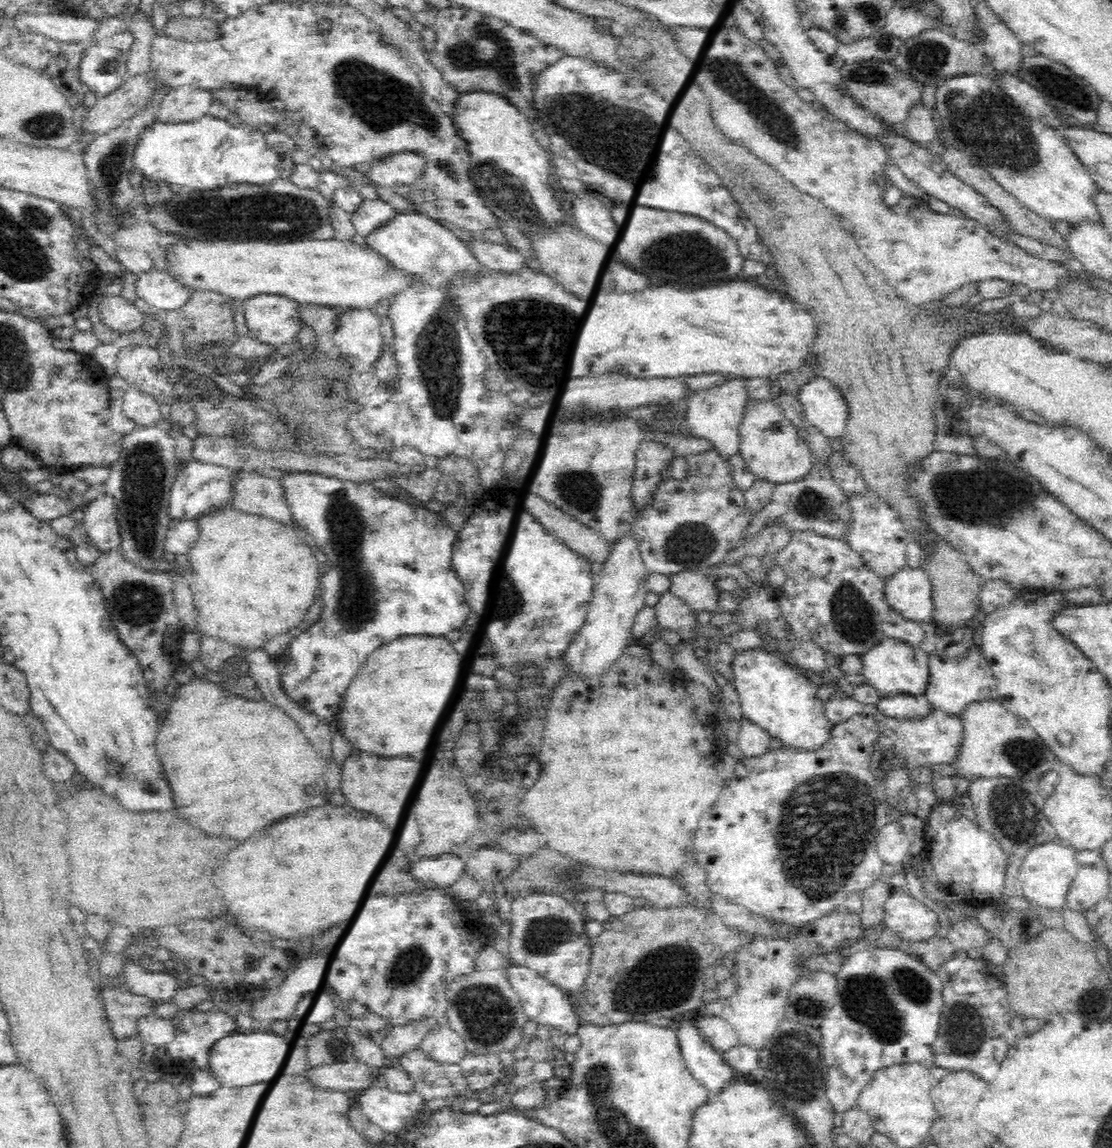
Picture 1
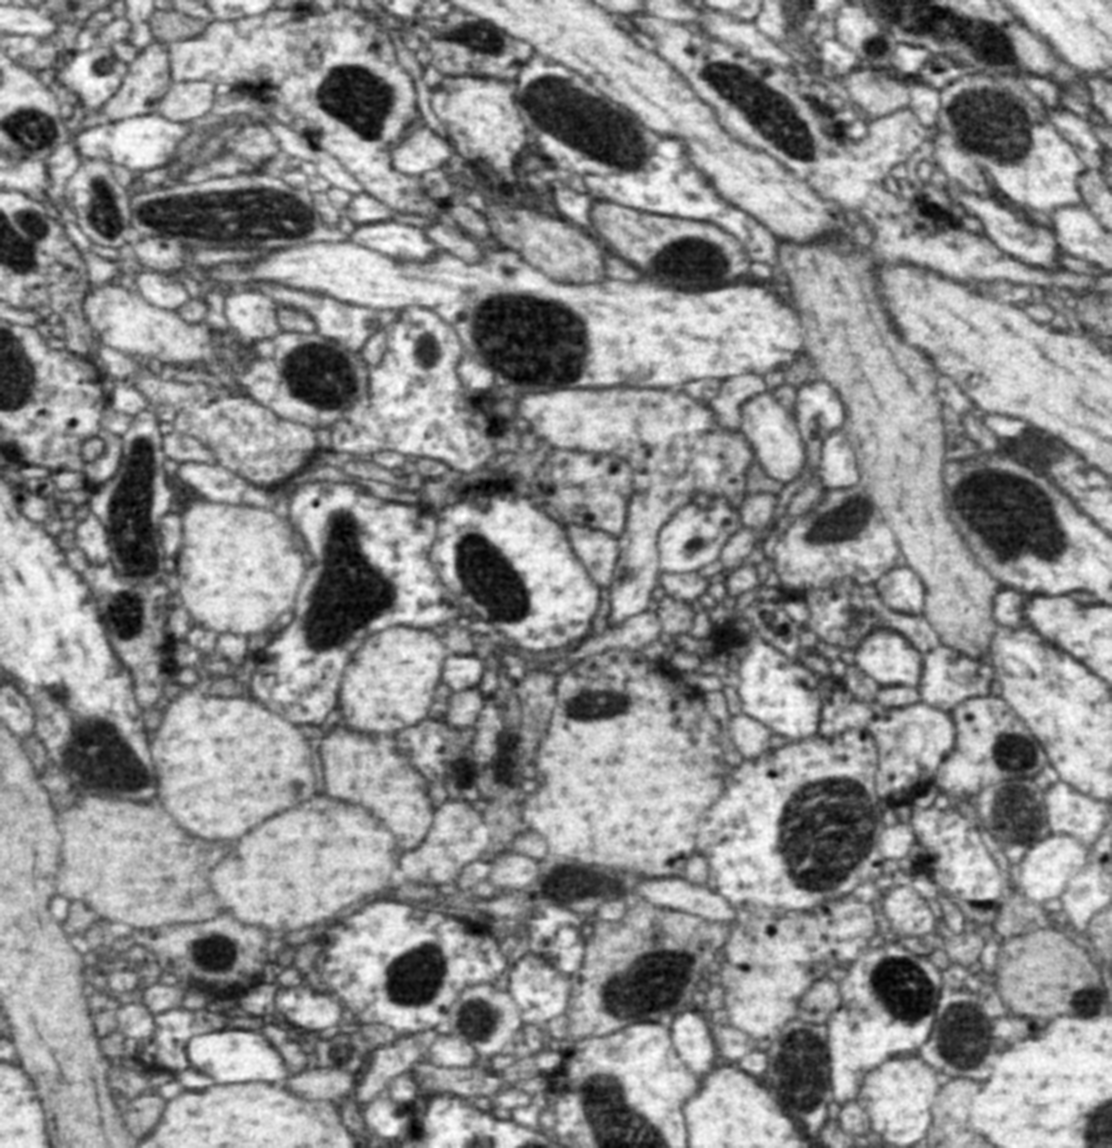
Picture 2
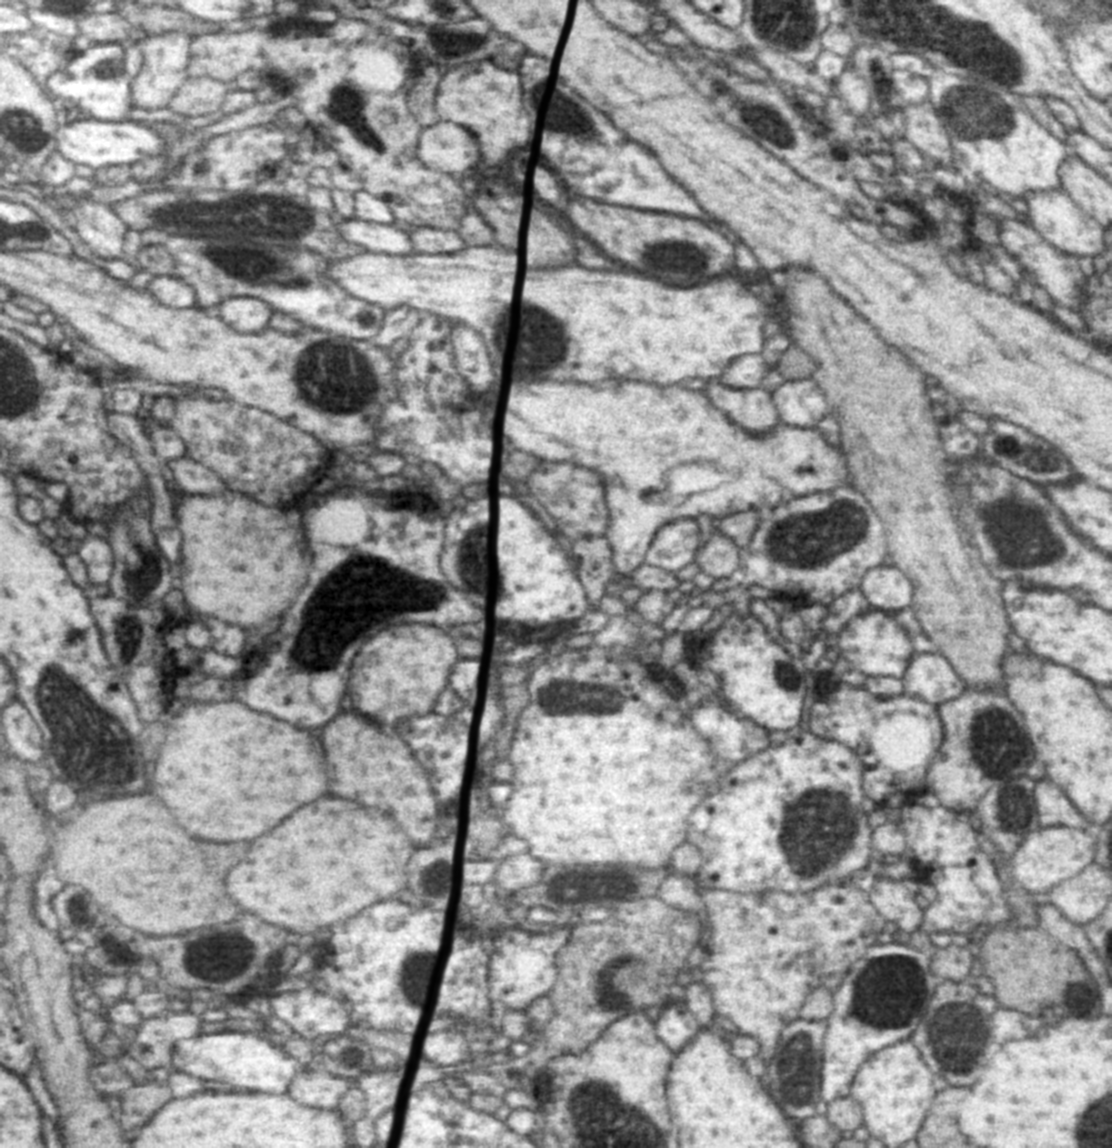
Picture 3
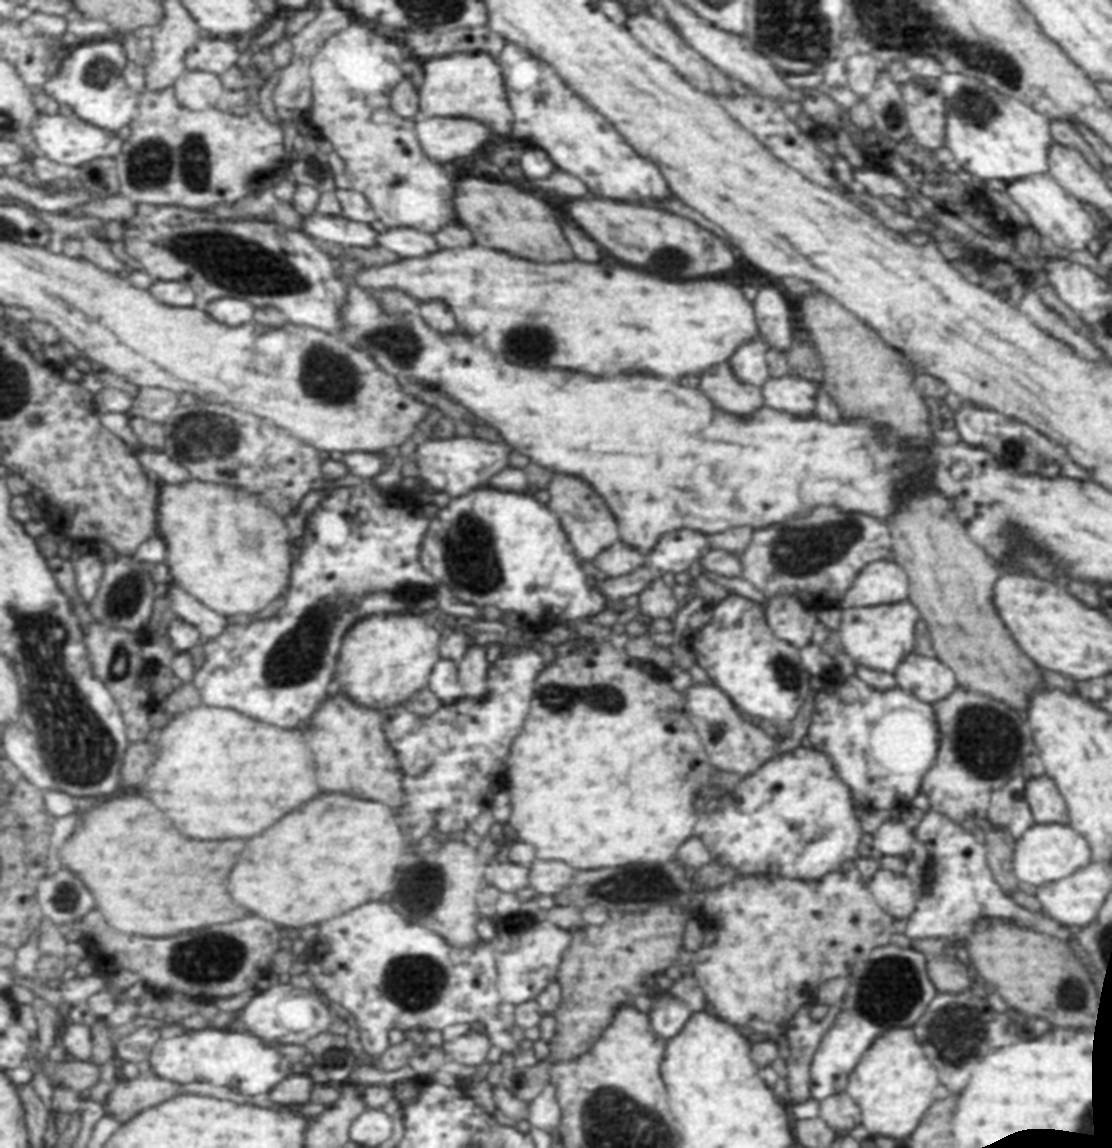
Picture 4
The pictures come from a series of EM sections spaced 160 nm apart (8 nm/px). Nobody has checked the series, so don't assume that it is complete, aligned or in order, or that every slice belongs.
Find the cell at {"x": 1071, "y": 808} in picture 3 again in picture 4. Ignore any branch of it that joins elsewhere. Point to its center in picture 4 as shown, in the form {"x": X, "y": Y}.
{"x": 1043, "y": 795}

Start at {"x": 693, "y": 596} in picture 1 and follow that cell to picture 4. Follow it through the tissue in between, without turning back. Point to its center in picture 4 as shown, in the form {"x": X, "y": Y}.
{"x": 615, "y": 589}

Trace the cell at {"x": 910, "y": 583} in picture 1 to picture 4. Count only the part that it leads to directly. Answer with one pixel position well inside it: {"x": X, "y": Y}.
{"x": 883, "y": 583}

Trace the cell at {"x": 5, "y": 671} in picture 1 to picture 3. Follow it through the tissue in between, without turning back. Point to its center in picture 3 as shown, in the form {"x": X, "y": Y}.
{"x": 23, "y": 736}

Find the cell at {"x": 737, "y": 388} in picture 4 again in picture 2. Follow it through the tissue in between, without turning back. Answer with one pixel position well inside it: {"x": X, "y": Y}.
{"x": 773, "y": 433}

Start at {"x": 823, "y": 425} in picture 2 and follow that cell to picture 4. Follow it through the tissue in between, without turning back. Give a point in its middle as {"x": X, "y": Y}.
{"x": 792, "y": 395}

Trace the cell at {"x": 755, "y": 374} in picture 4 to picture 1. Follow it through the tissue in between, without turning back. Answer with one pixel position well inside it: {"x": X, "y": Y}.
{"x": 714, "y": 414}

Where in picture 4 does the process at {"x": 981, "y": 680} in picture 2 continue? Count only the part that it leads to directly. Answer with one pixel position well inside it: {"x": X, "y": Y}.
{"x": 919, "y": 675}

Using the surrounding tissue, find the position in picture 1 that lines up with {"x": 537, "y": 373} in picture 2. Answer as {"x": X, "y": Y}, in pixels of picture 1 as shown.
{"x": 550, "y": 378}

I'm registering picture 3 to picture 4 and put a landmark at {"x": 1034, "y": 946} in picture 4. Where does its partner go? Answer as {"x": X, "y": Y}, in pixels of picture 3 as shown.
{"x": 1032, "y": 946}

